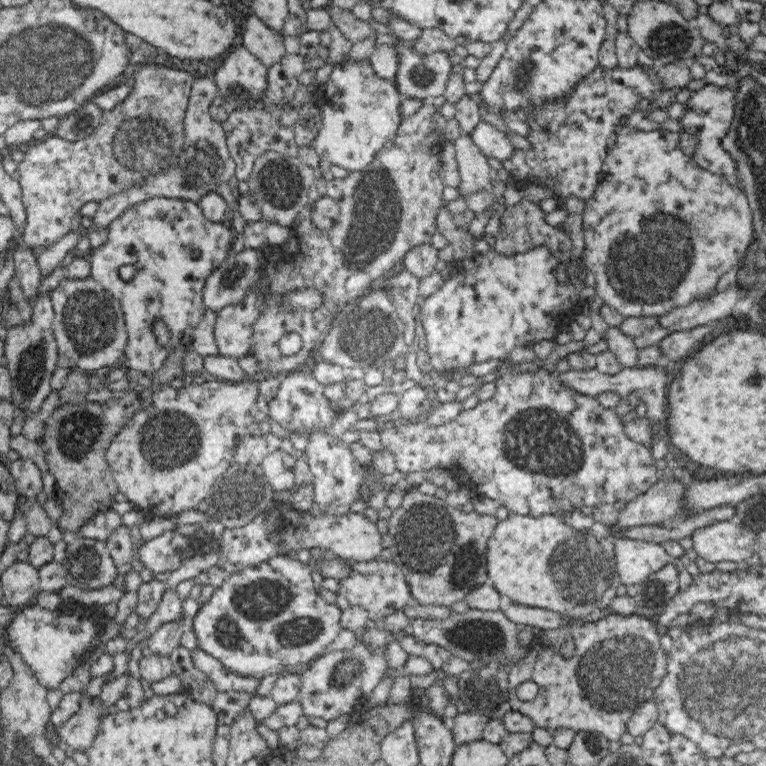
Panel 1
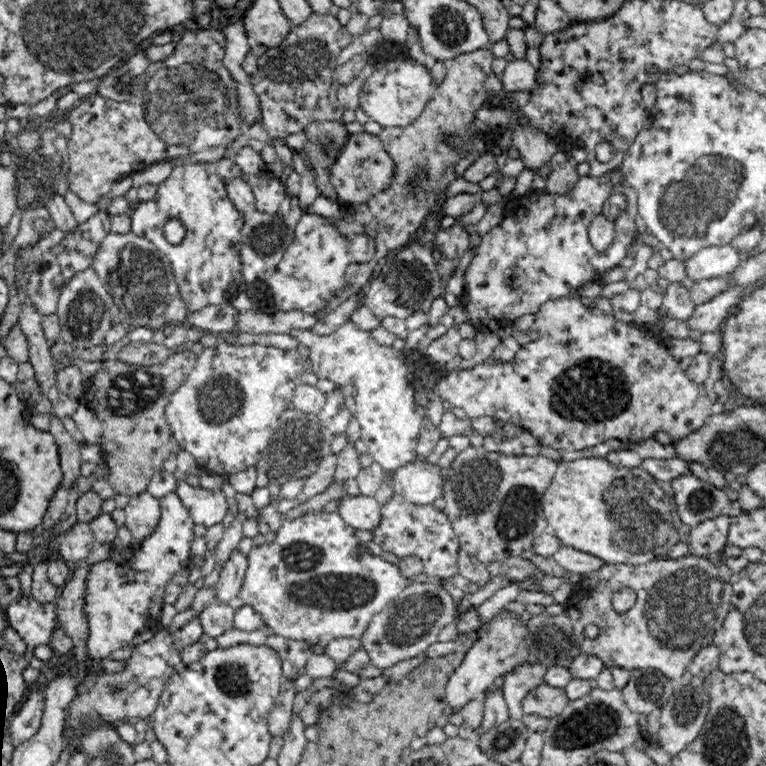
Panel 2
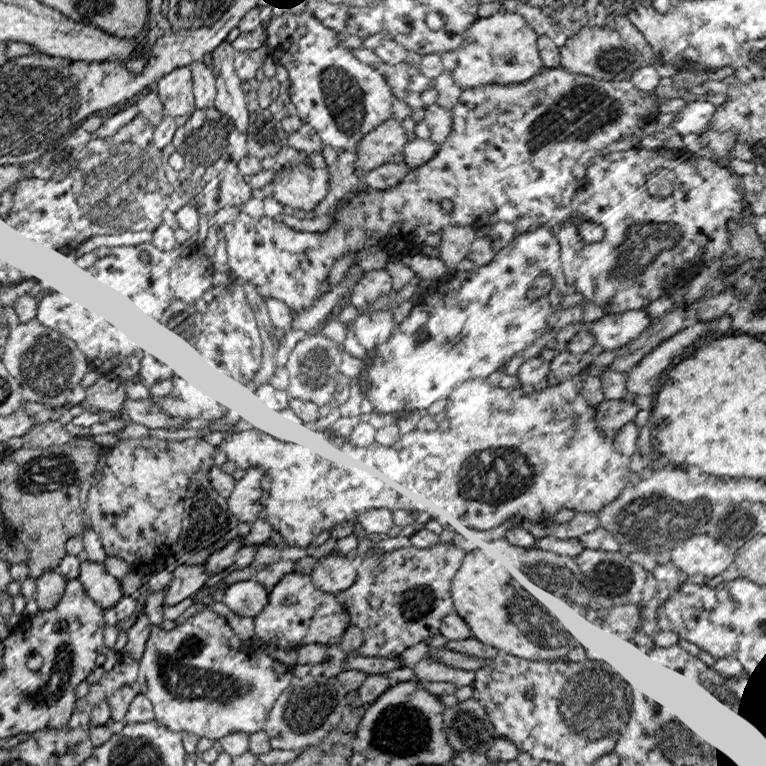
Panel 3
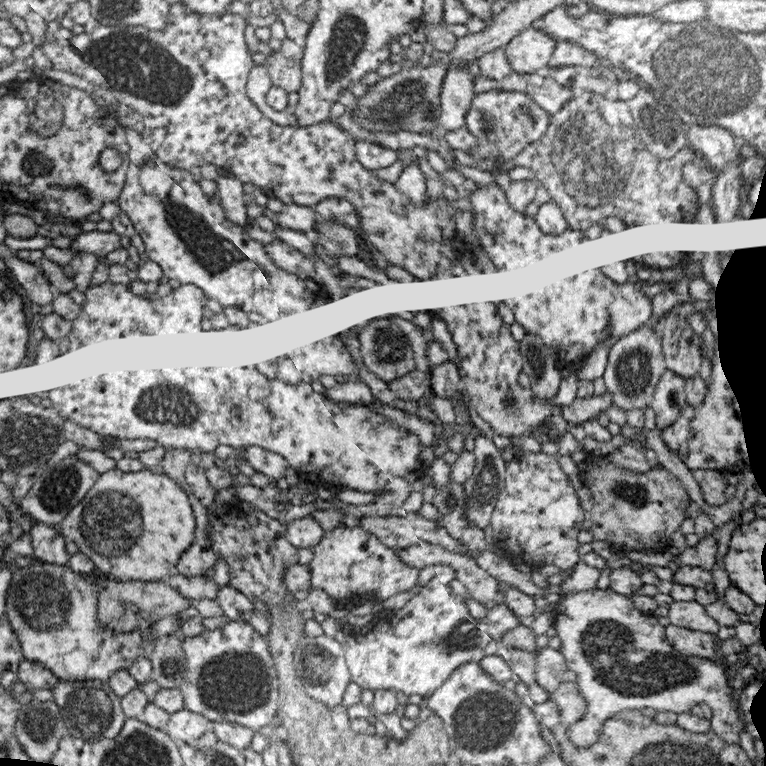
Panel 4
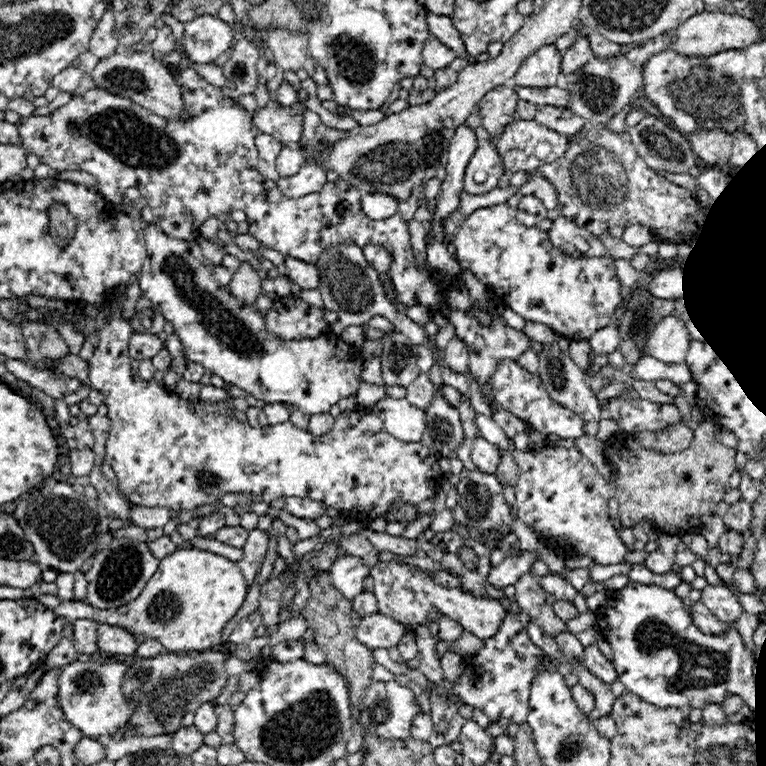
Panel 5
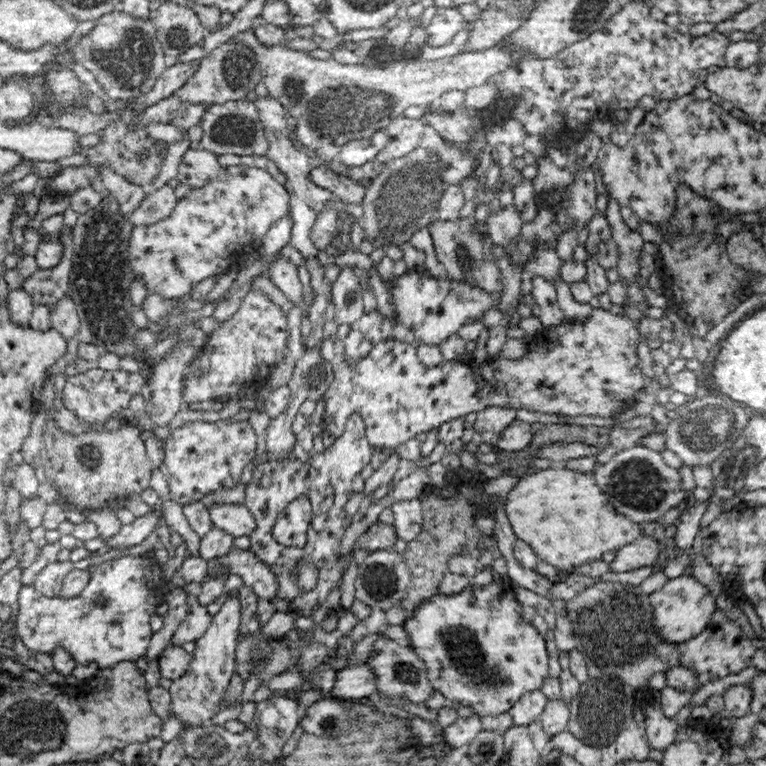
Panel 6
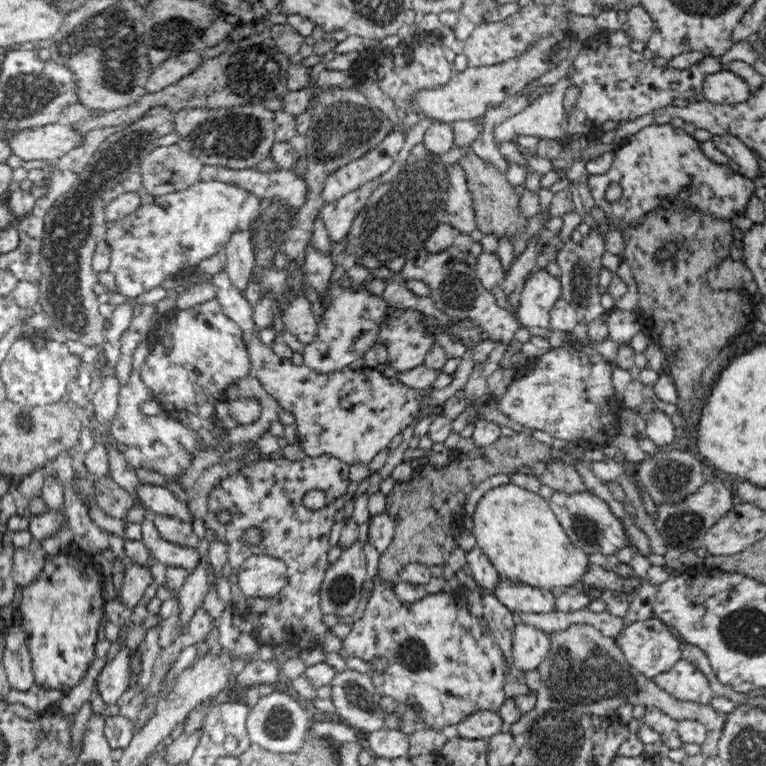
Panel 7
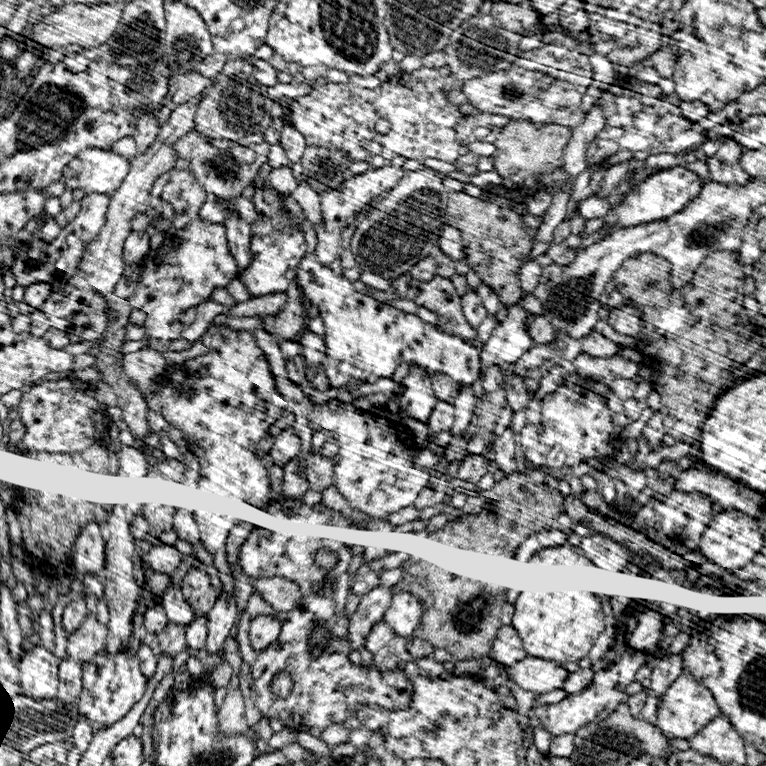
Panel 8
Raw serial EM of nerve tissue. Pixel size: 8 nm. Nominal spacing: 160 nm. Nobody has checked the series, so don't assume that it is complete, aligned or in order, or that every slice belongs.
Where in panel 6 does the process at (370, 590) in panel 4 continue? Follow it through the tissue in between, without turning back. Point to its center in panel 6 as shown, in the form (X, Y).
(253, 573)

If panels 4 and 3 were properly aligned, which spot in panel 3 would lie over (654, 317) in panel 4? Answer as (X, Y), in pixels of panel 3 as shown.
(21, 316)

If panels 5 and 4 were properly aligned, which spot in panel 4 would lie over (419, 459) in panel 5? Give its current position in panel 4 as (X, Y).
(402, 451)

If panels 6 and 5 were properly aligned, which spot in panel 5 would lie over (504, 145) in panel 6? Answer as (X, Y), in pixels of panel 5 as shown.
(240, 219)

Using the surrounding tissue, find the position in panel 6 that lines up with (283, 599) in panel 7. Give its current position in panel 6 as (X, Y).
(320, 590)

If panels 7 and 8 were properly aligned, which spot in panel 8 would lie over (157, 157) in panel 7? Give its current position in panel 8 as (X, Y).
(174, 188)

